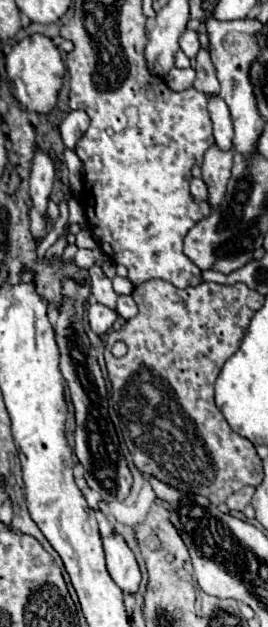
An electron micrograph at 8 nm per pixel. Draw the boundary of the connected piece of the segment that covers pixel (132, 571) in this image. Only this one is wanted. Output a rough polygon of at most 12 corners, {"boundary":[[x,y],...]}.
{"boundary":[[124,538],[104,540],[106,568],[124,594],[138,592],[140,570]]}

